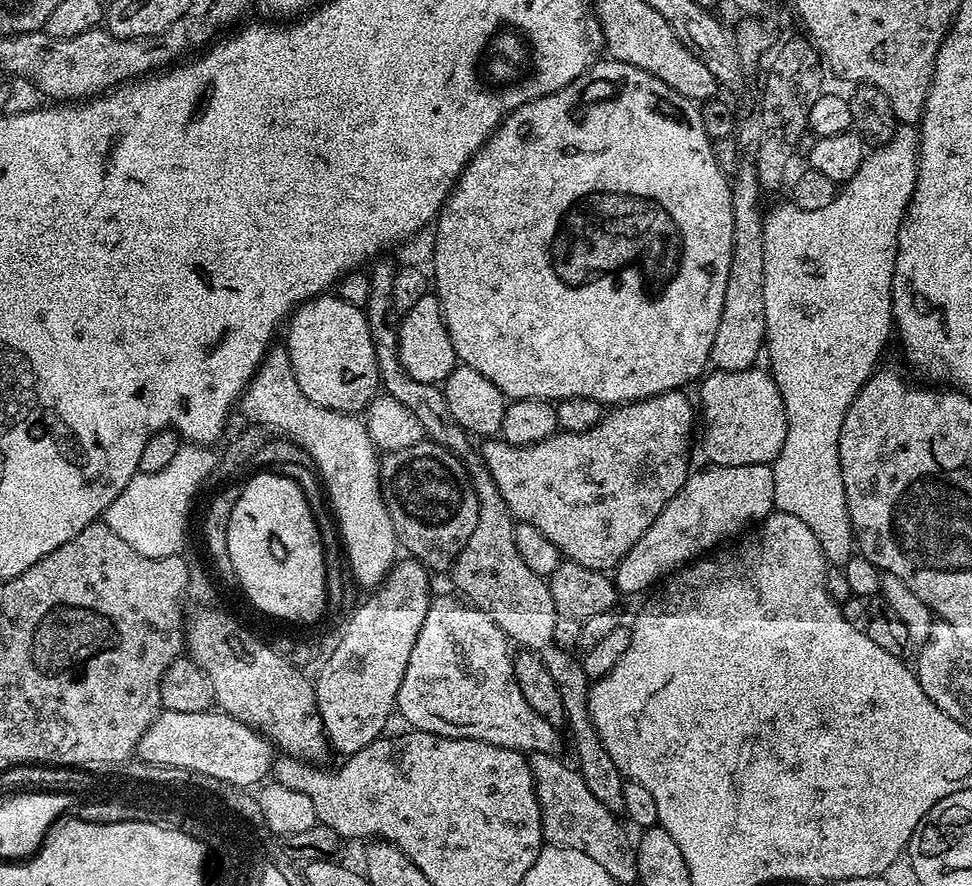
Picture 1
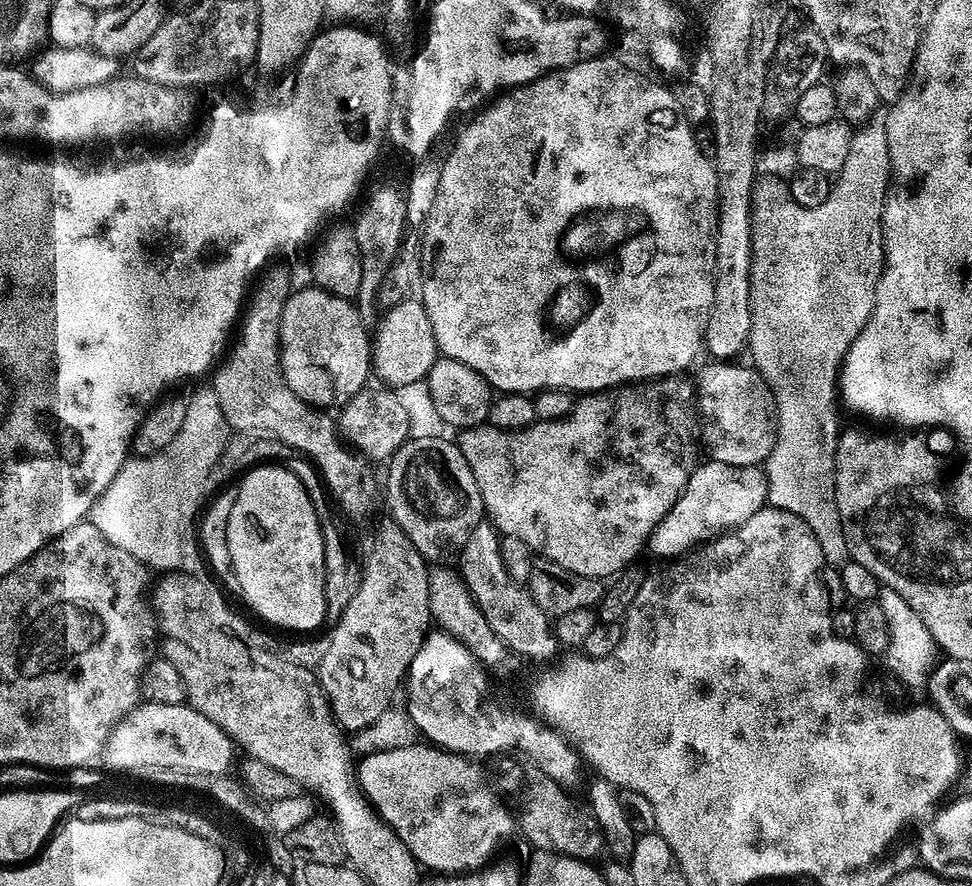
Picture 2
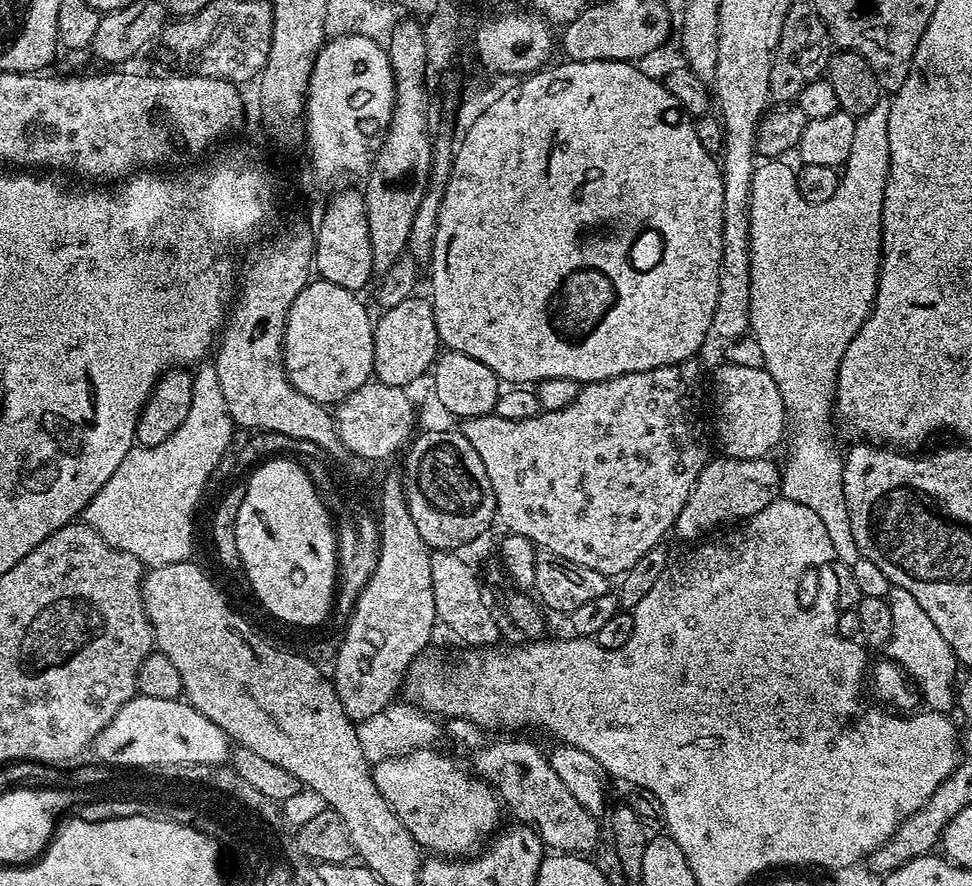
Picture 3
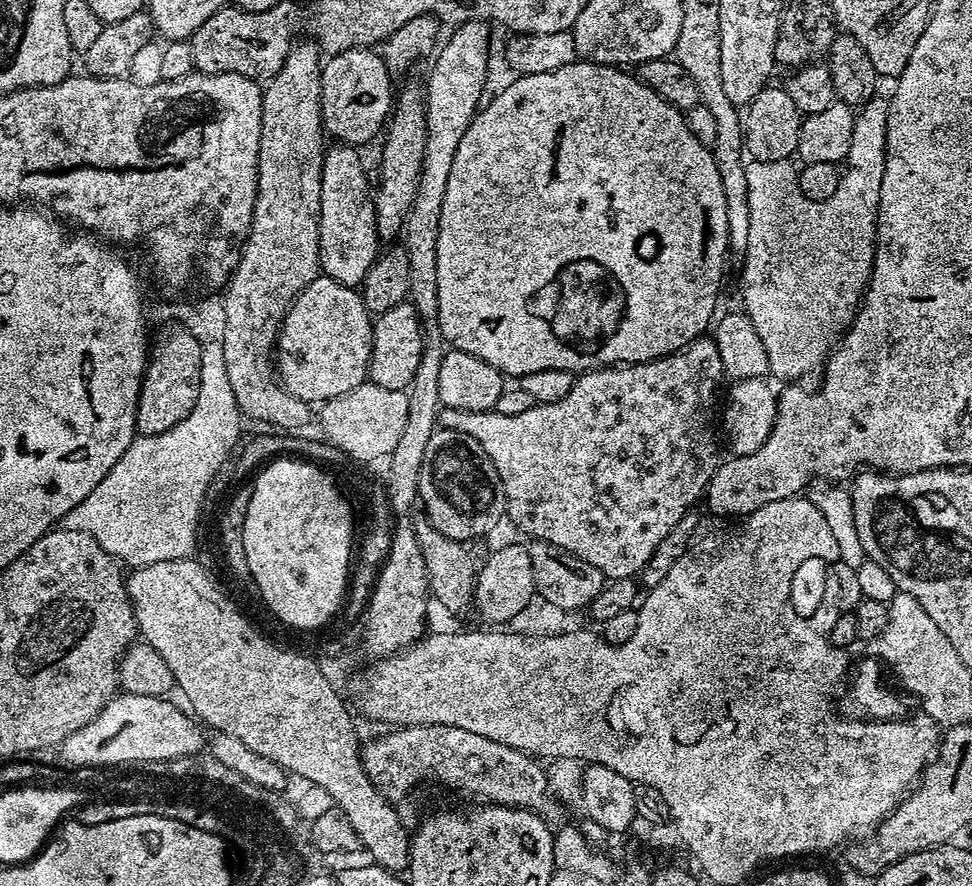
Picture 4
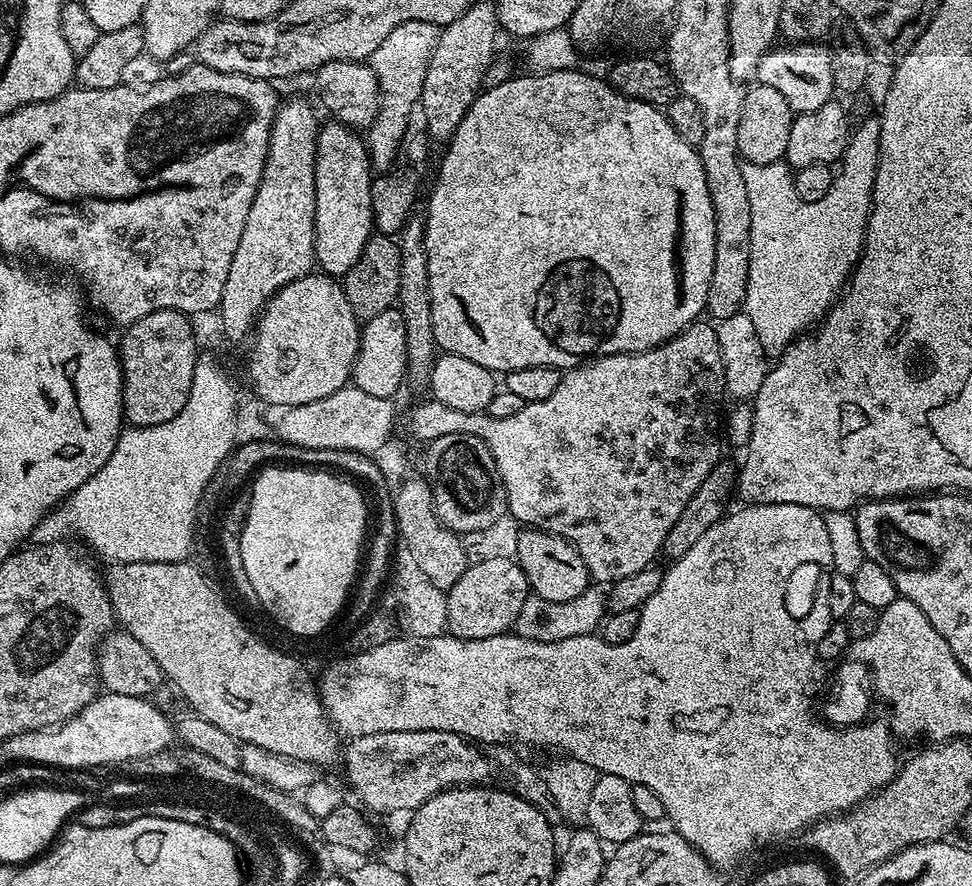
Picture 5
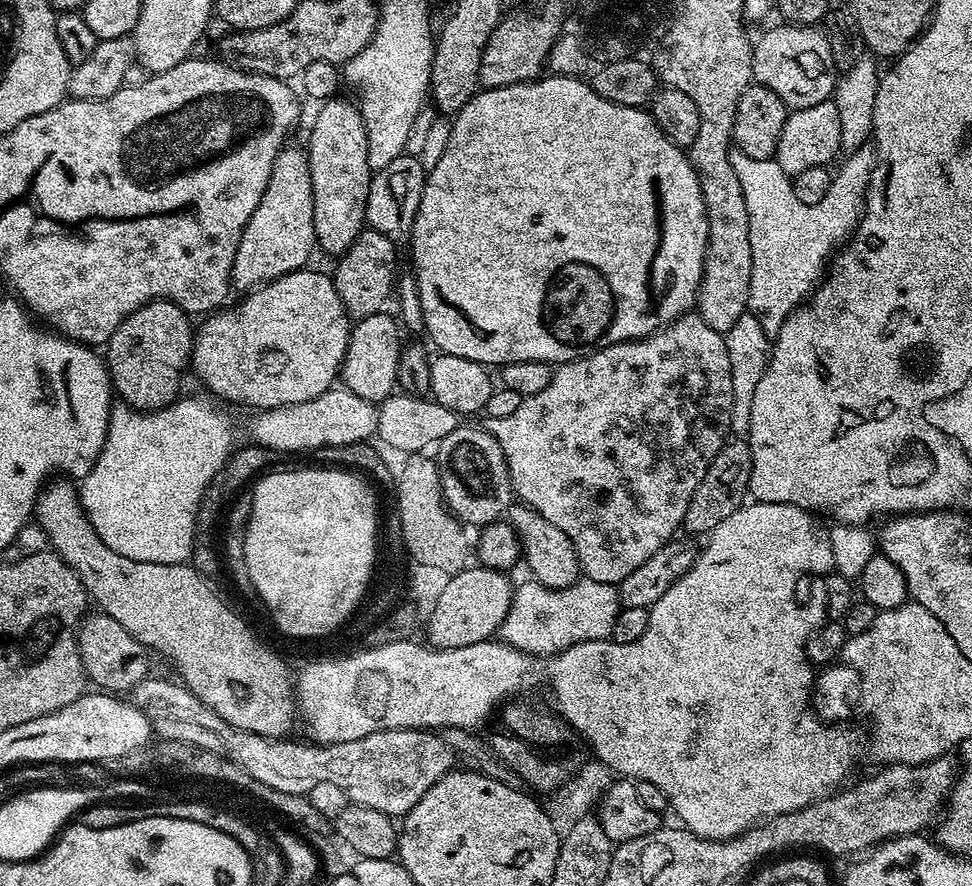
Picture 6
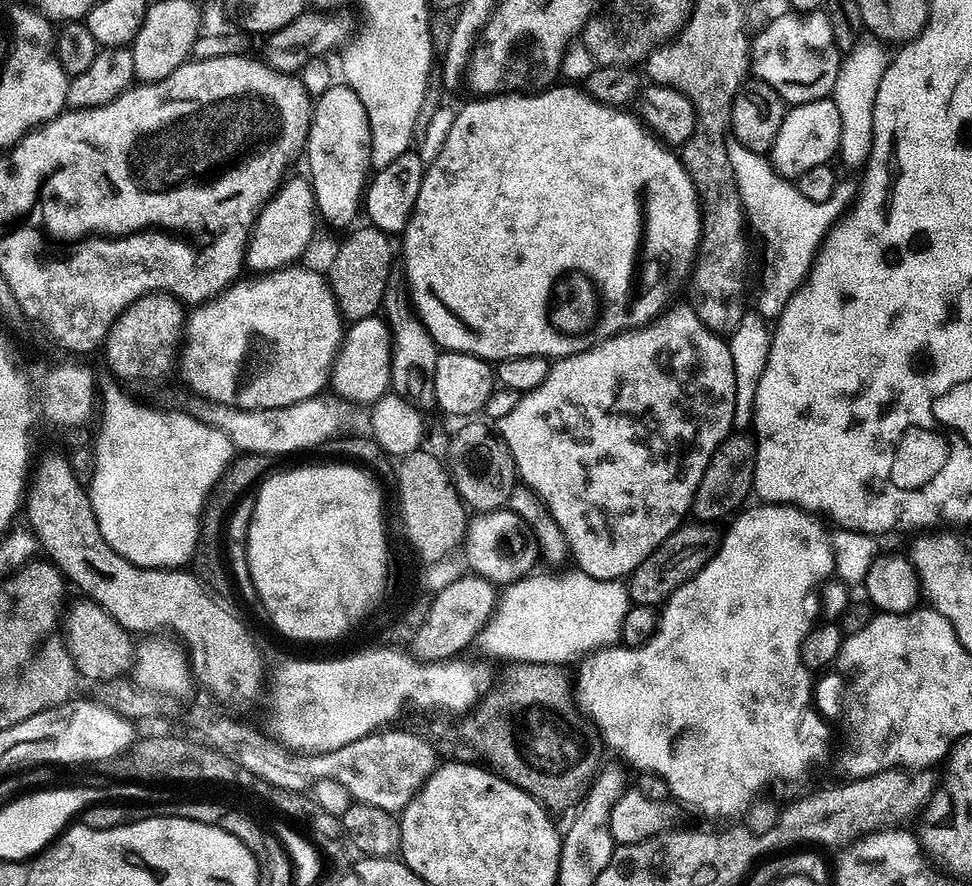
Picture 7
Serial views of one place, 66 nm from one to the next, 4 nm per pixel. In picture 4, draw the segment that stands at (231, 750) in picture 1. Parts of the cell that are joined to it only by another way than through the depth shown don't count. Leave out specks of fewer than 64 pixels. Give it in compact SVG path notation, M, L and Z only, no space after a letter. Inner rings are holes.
M129 692L117 694L82 730L74 730L59 745L58 753L68 766L89 770L95 770L99 764L140 764L143 760L177 760L197 755L205 747L205 733L200 733L201 725L183 707L175 708L170 701Z

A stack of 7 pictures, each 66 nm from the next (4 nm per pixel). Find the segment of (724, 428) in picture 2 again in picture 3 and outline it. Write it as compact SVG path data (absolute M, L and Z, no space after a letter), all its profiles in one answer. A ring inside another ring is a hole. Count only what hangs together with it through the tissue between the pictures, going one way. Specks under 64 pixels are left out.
M722 364L714 372L714 404L716 406L716 438L727 459L759 460L768 453L786 432L786 413L777 383L764 368Z

